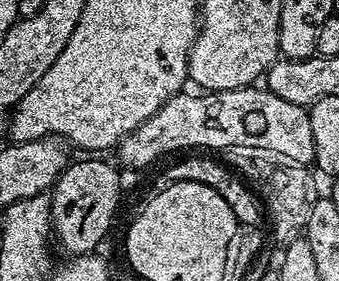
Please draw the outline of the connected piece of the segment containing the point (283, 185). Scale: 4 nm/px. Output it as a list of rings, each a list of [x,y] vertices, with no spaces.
[[[231,146],[222,151],[221,158],[253,187],[269,226],[271,222],[271,234],[279,244],[297,240],[306,231],[309,212],[313,212],[313,204],[317,197],[316,175],[311,175],[312,171],[308,167],[297,164],[297,160],[289,160],[289,156],[281,152],[256,146]]]

